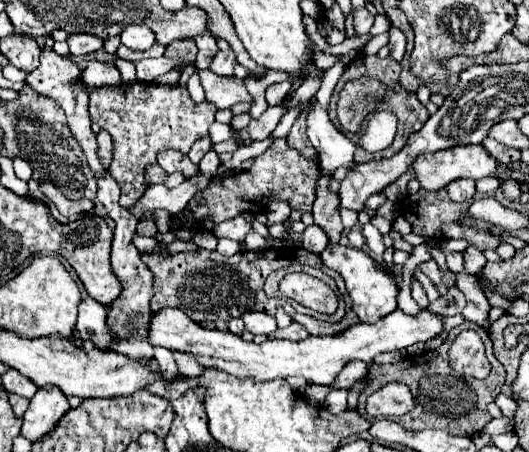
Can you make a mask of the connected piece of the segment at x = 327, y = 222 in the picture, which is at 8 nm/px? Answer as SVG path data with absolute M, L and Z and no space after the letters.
M321 172L319 186L317 186L317 200L313 204L313 218L315 218L315 226L325 230L329 244L337 244L343 234L343 224L341 224L341 218L337 212L339 196L331 194L327 190L329 182L331 182L331 178L325 172Z

